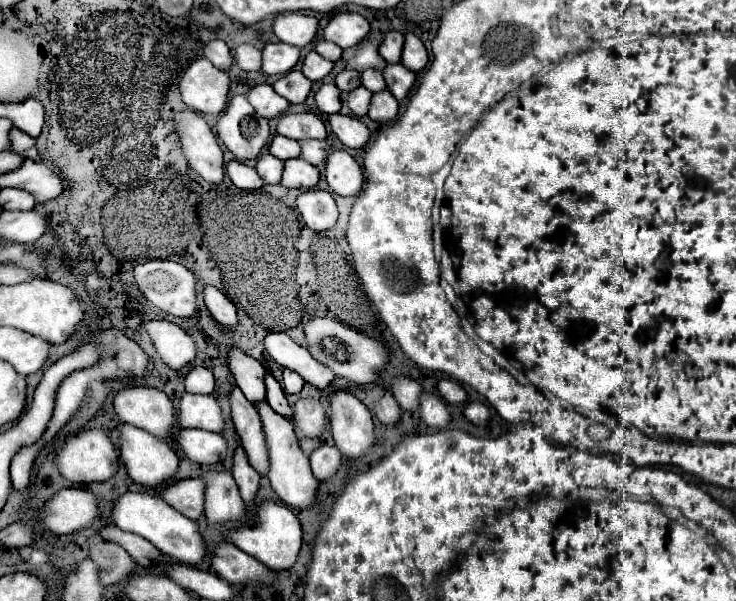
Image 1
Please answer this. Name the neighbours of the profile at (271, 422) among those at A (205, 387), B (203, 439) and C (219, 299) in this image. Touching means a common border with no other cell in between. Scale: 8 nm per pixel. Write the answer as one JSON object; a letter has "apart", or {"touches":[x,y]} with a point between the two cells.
{"A":"apart","B":"apart","C":"apart"}

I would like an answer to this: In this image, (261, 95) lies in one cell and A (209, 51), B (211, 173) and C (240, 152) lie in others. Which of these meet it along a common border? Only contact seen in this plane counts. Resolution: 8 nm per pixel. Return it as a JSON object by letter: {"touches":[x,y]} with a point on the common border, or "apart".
{"A":"apart","B":"apart","C":{"touches":[255,108]}}

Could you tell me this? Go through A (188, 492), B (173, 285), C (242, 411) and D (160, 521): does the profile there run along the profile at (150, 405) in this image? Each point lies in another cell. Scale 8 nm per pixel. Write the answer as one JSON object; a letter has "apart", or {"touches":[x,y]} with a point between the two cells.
{"A":"apart","B":"apart","C":"apart","D":"apart"}

